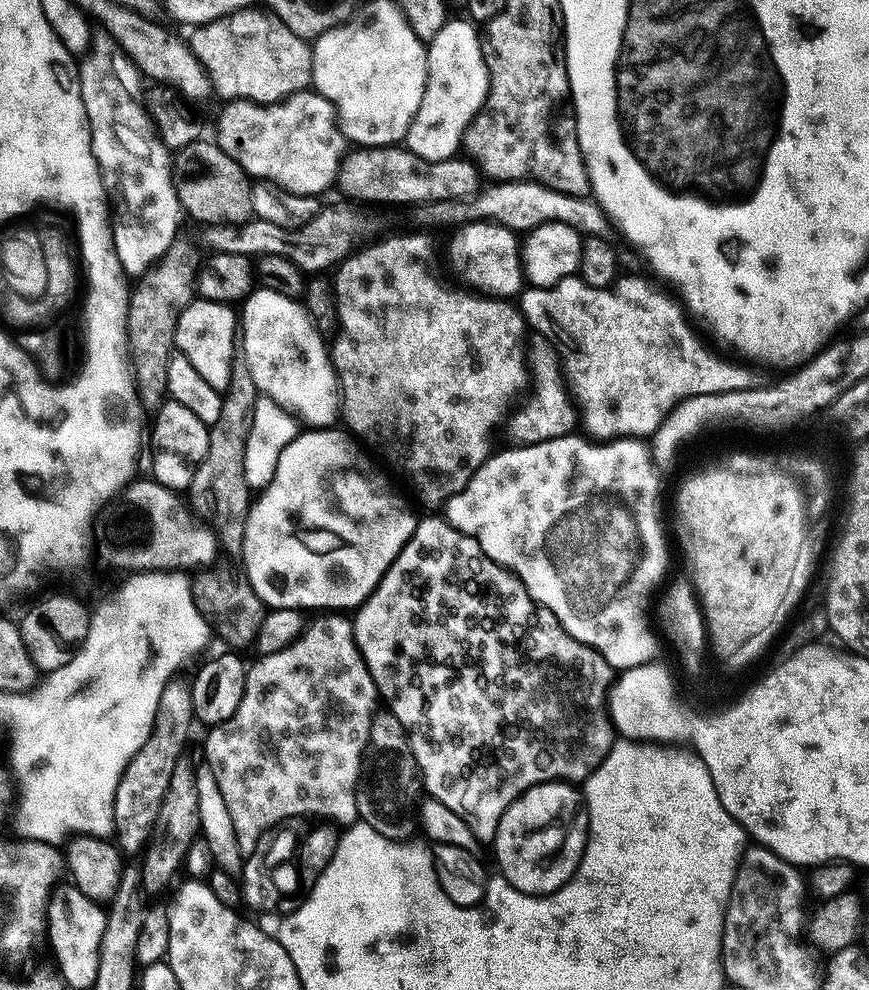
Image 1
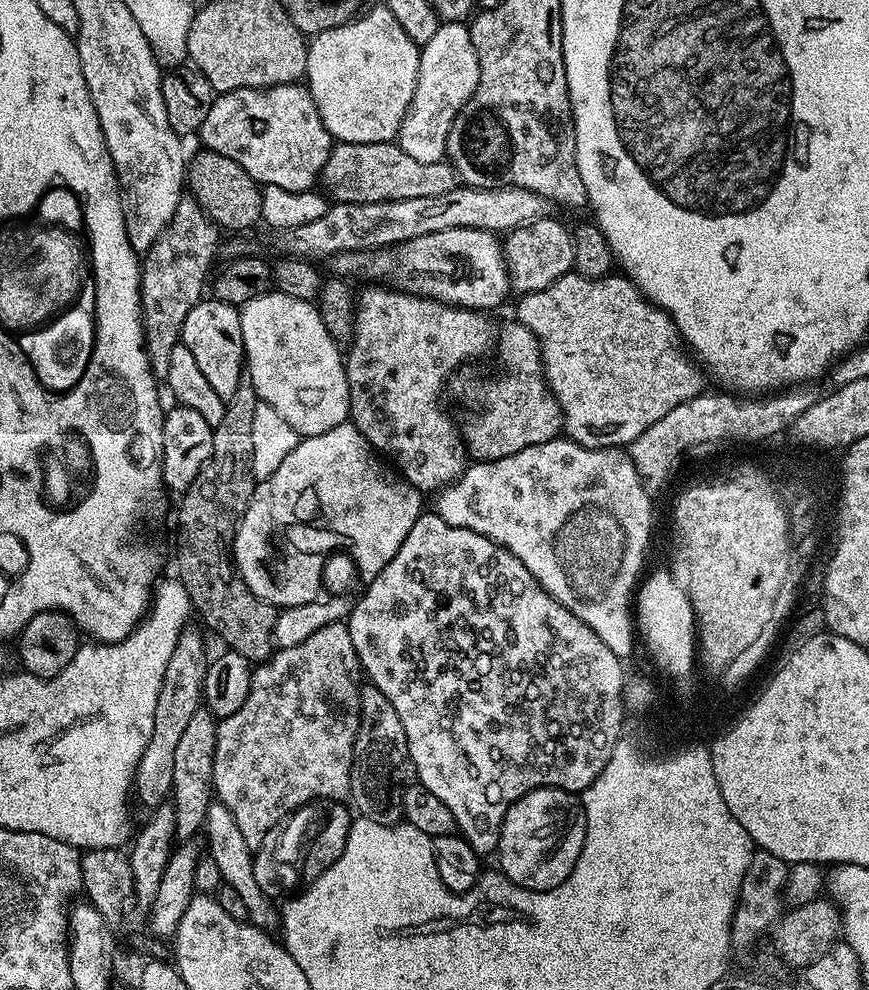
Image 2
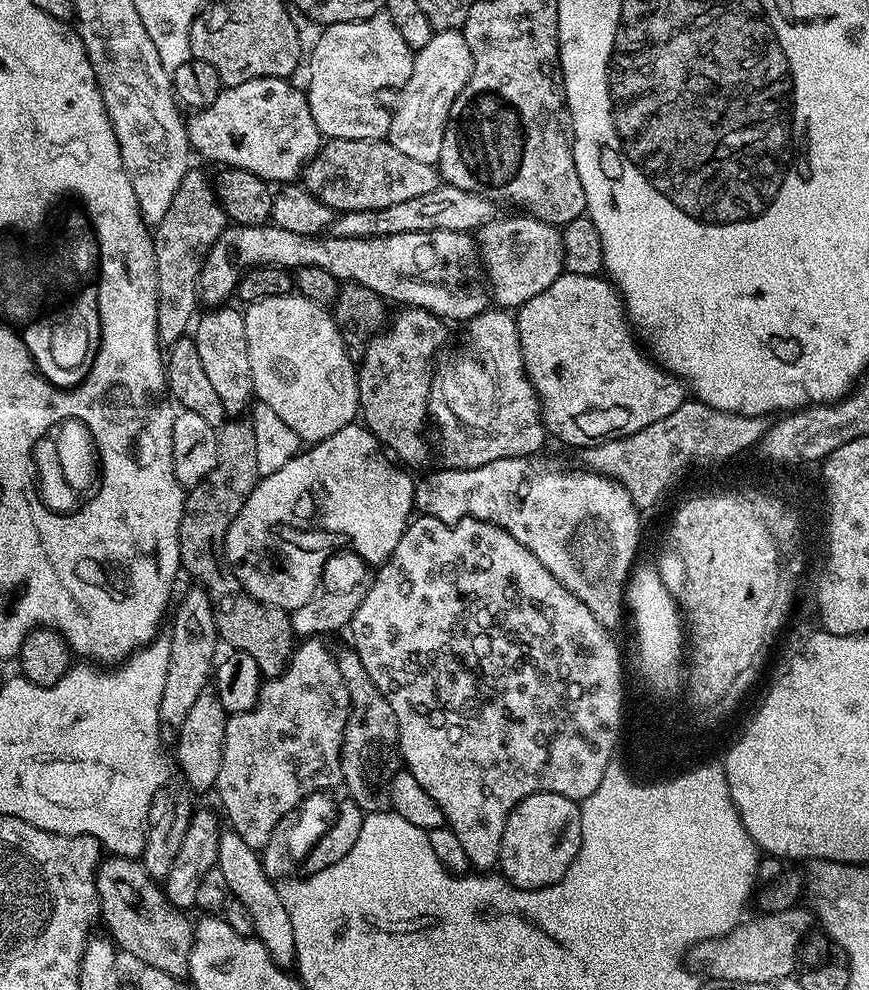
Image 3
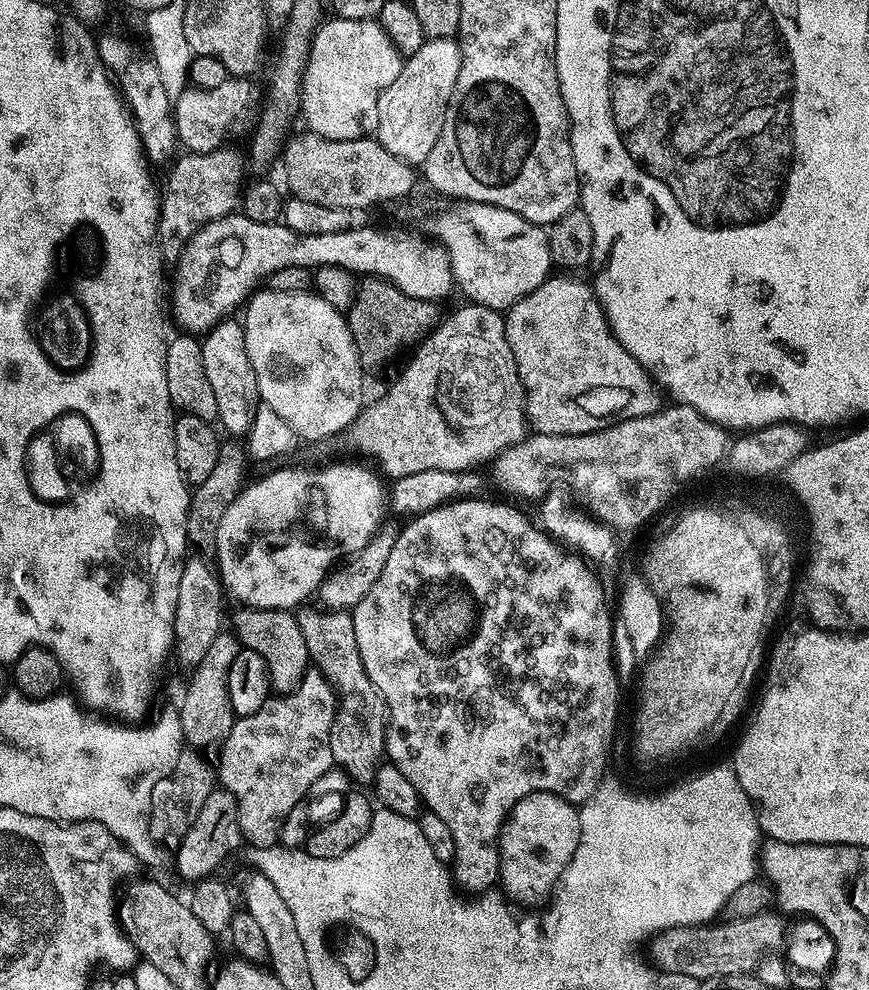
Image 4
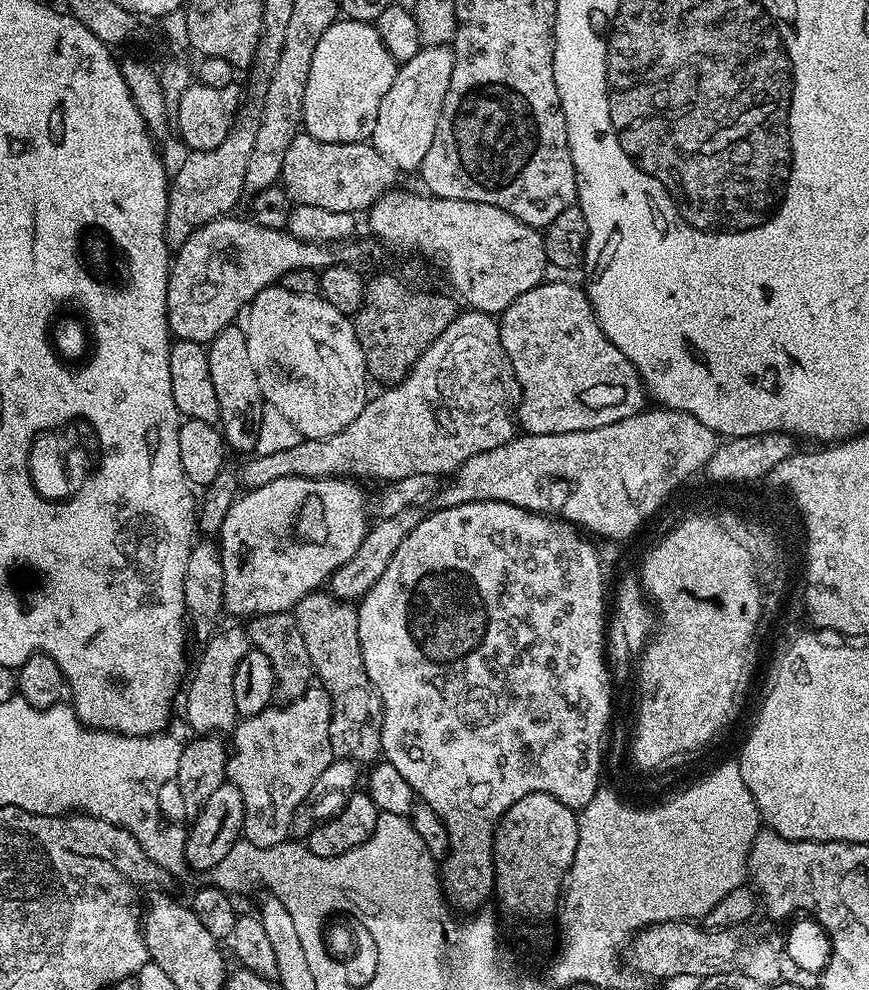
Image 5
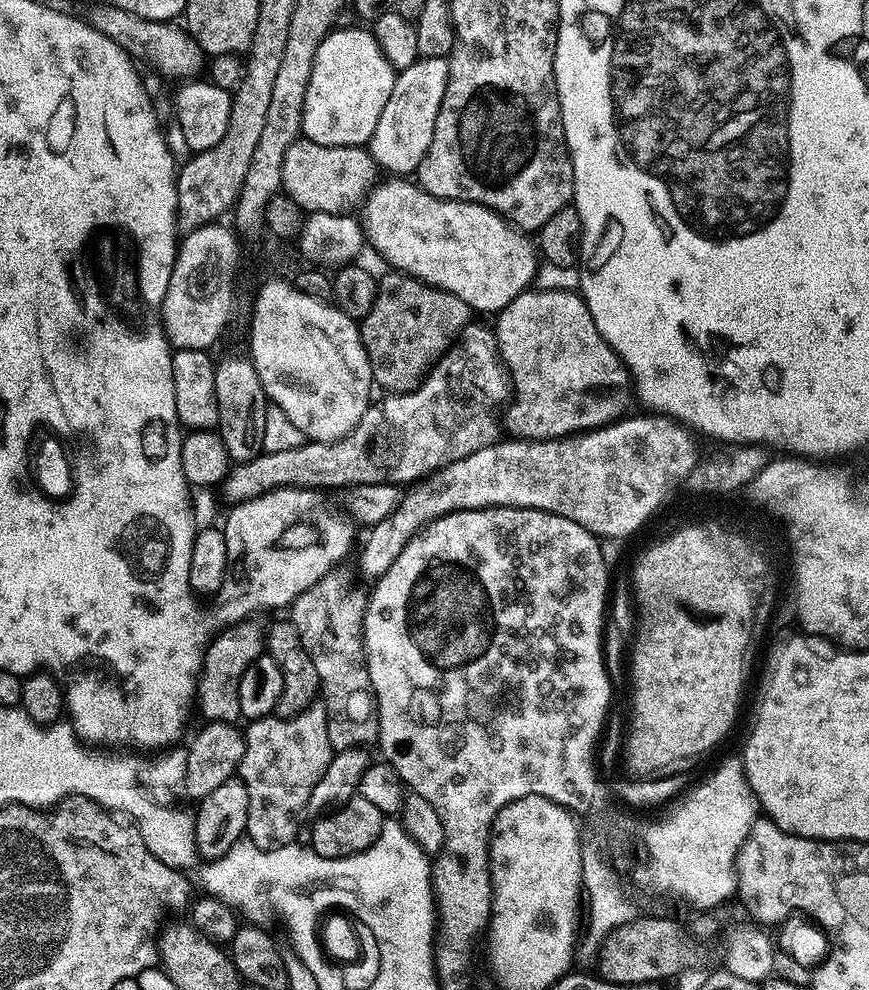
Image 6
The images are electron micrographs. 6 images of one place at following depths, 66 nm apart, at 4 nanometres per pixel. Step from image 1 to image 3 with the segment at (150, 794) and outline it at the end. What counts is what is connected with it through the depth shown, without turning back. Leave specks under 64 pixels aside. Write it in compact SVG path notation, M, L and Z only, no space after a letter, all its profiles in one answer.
M192 586L181 598L180 605L172 616L172 633L167 633L166 639L170 646L170 662L166 666L166 686L162 686L160 722L165 729L176 730L186 714L190 714L190 706L194 706L198 694L204 692L209 685L209 678L214 672L214 661L217 659L218 633L214 610L203 588Z

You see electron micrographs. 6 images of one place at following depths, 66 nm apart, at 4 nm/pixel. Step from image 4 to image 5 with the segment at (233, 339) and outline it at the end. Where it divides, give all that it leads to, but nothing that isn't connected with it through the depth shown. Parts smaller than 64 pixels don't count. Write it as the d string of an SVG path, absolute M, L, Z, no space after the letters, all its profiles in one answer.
M229 326L222 329L207 345L210 362L210 378L214 381L214 394L218 394L220 411L219 429L224 433L224 442L229 449L236 452L255 453L258 442L258 426L262 426L262 410L266 403L262 390L258 386L258 374L254 374L254 362L248 357L248 338L243 327Z

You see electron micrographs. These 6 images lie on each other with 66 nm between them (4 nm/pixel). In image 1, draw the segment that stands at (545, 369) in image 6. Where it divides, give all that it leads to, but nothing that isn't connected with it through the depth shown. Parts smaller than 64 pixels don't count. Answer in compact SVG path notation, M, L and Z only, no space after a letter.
M579 275L567 276L558 281L554 286L549 288L525 287L518 296L518 307L520 315L524 318L524 323L532 332L540 332L554 345L556 355L560 358L560 367L562 369L563 379L566 381L566 387L578 409L578 420L582 425L583 431L587 433L593 441L607 442L621 438L648 438L656 432L663 420L671 414L683 400L690 399L694 395L716 394L726 391L742 391L745 388L753 387L754 380L744 367L739 363L731 364L728 360L719 360L702 341L696 340L692 333L692 328L688 325L689 317L685 309L681 307L675 299L671 300L667 296L667 291L659 292L655 288L655 283L647 284L640 276L621 275L611 286L606 288L595 288L590 286L585 280L580 279Z

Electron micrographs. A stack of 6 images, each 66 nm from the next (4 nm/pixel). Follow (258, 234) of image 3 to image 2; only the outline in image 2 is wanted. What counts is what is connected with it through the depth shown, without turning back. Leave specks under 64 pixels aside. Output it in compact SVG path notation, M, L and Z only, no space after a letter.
M451 227L419 235L408 242L374 251L344 251L331 257L329 271L341 279L361 275L370 282L392 278L393 287L412 295L428 297L456 308L491 312L510 294L503 245L492 232L474 227Z

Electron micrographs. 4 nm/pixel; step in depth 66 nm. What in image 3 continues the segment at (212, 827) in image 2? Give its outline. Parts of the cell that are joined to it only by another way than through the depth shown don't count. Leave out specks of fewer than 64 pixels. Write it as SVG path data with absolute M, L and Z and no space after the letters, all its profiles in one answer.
M224 830L218 838L218 858L215 867L222 870L222 878L226 878L231 899L242 902L242 906L246 906L246 911L250 913L255 939L266 946L270 958L277 966L285 970L291 969L296 962L292 914L284 904L281 889L276 889L277 885L264 872L261 853L246 846L246 842L242 842L242 838L238 838L236 832Z

